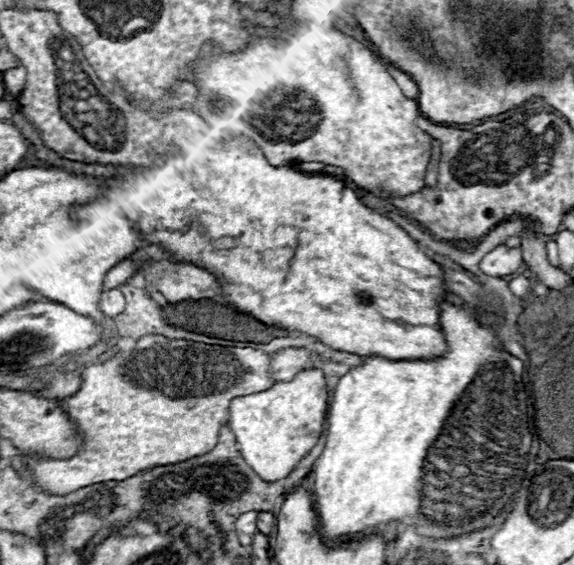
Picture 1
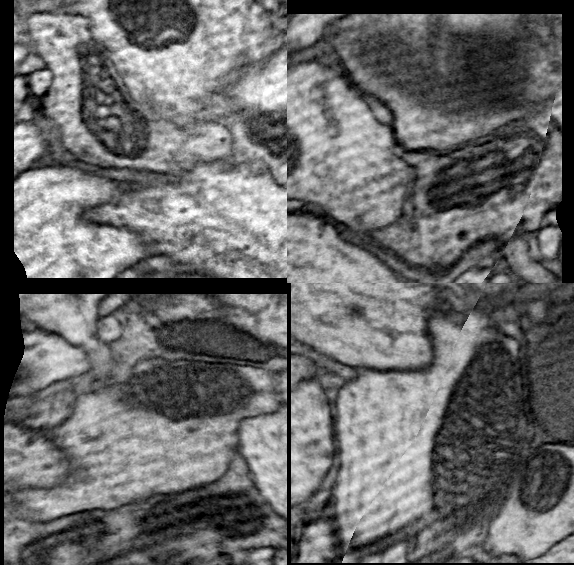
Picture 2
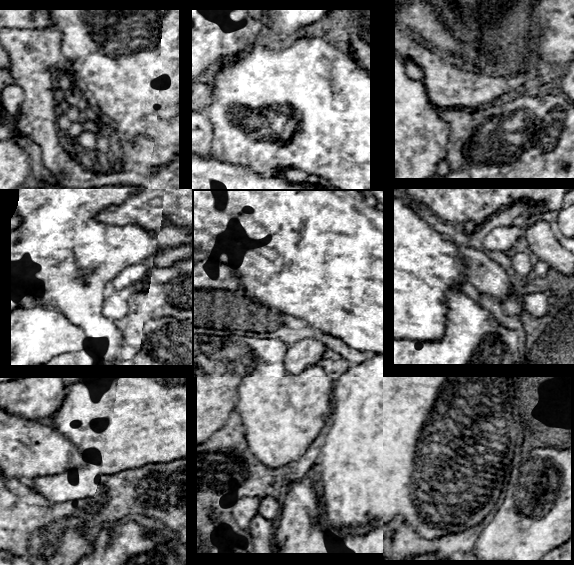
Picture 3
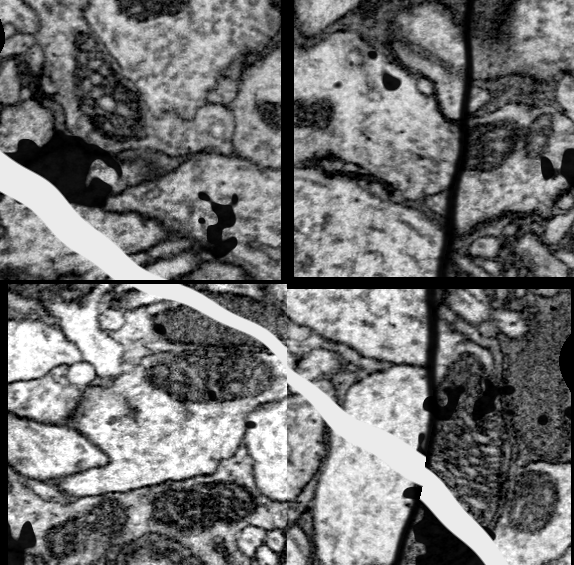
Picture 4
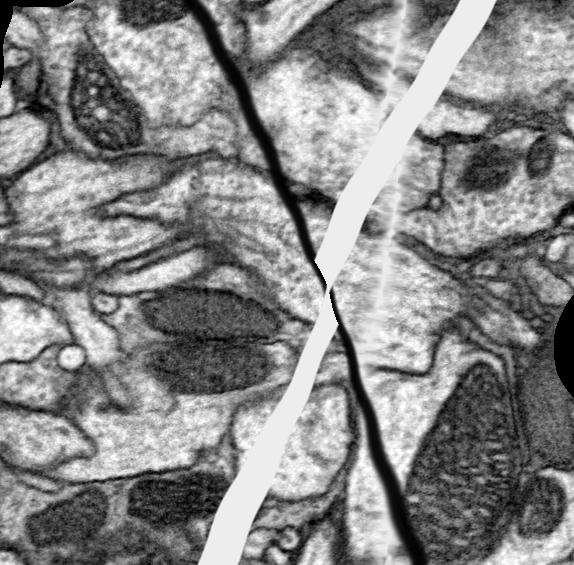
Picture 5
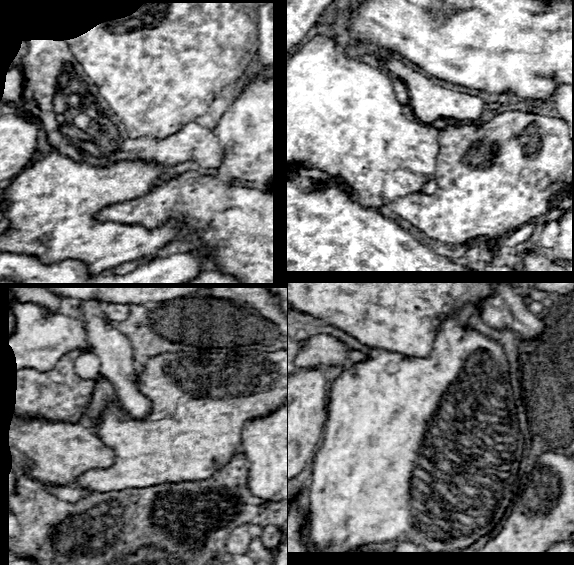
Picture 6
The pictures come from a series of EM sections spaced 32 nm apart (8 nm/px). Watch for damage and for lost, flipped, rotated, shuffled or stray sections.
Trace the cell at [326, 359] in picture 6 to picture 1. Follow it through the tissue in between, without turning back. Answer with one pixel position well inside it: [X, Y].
[285, 364]

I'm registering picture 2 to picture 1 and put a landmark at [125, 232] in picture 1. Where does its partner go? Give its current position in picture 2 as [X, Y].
[126, 244]

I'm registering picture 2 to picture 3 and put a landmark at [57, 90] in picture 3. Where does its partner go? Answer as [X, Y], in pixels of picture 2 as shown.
[86, 75]

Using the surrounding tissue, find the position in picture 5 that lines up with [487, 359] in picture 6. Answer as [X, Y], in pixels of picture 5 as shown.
[487, 375]

